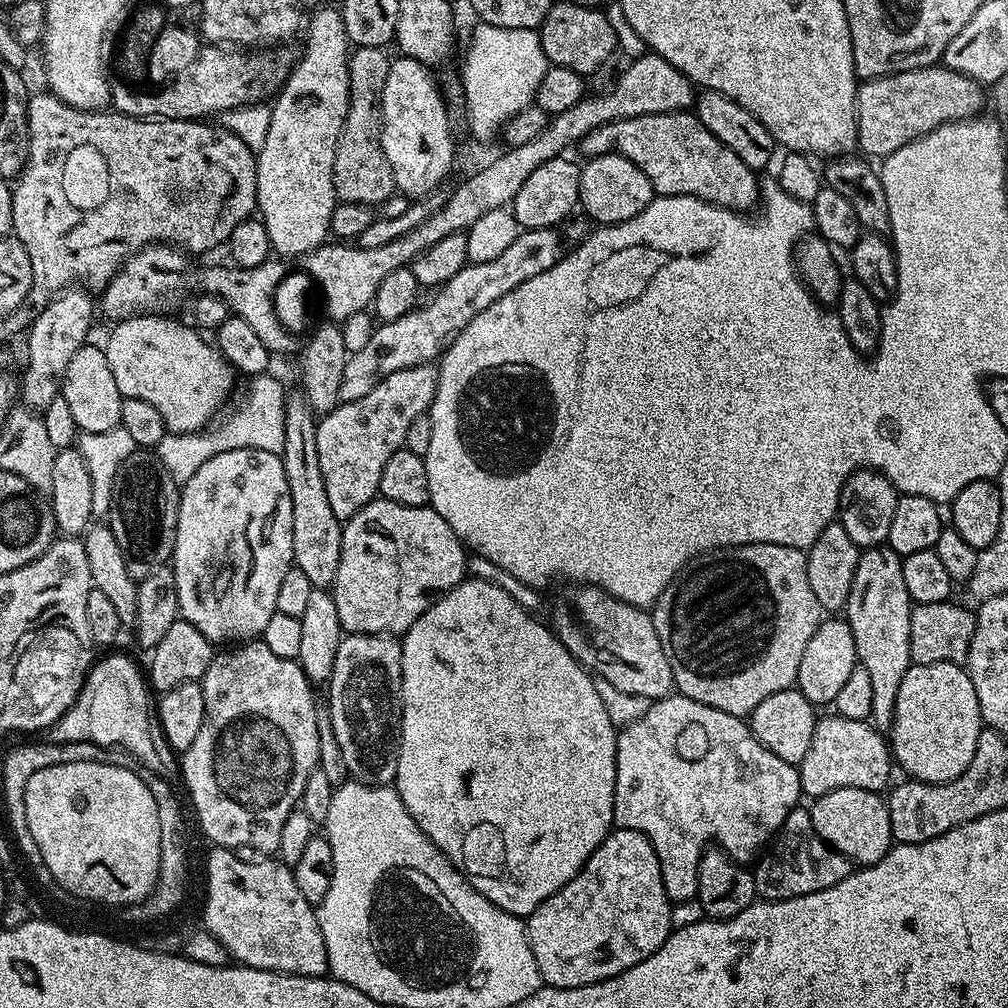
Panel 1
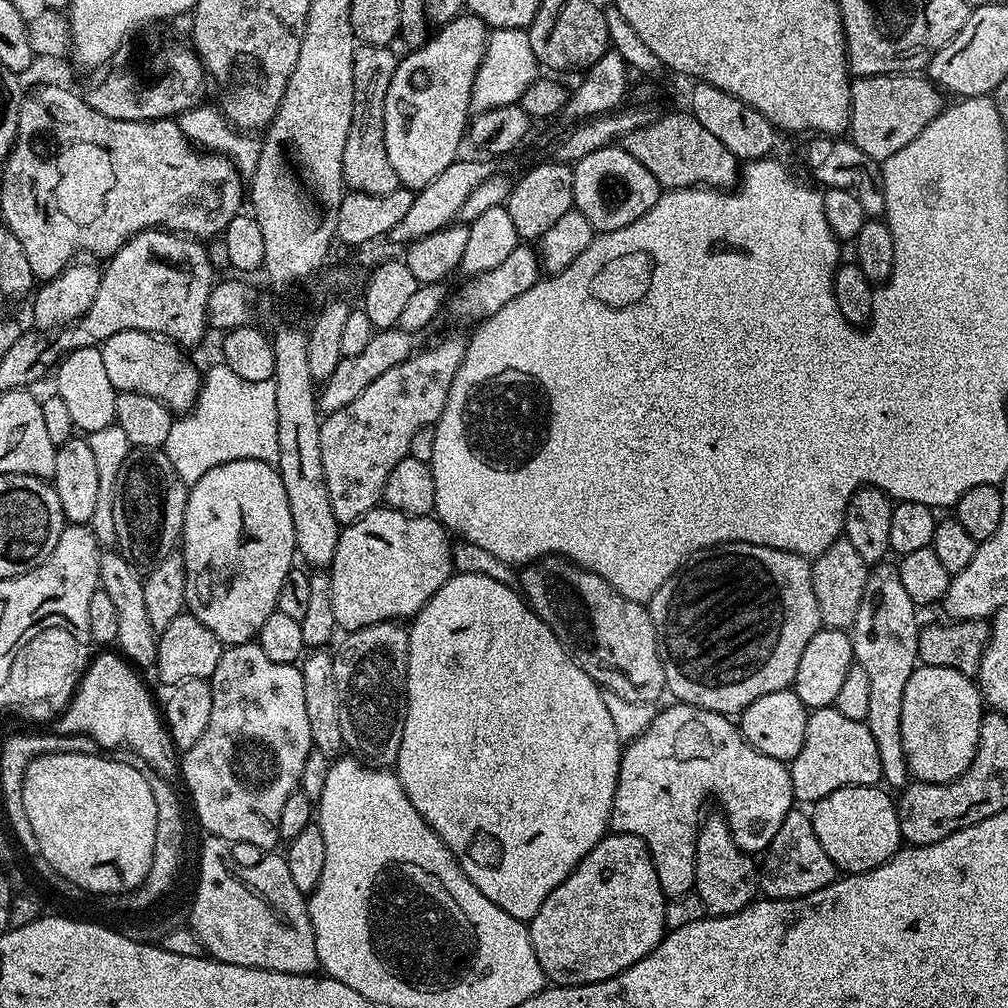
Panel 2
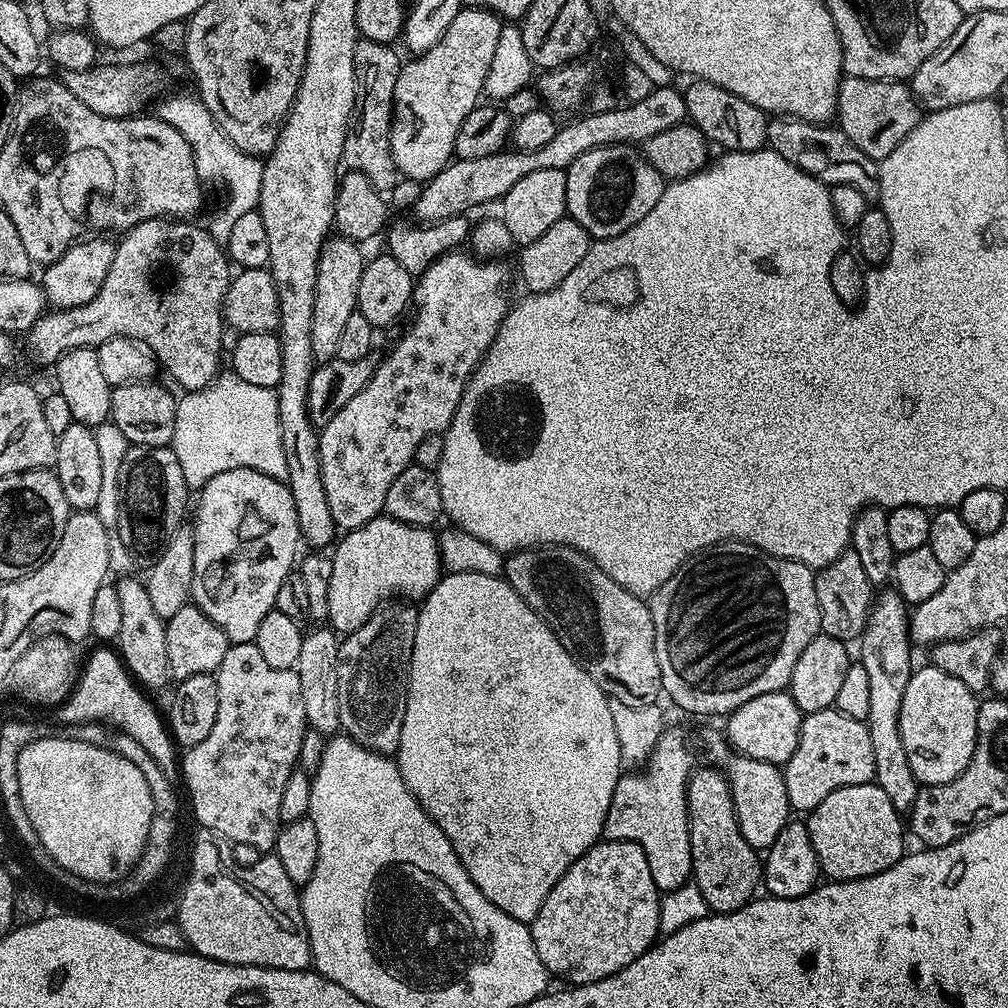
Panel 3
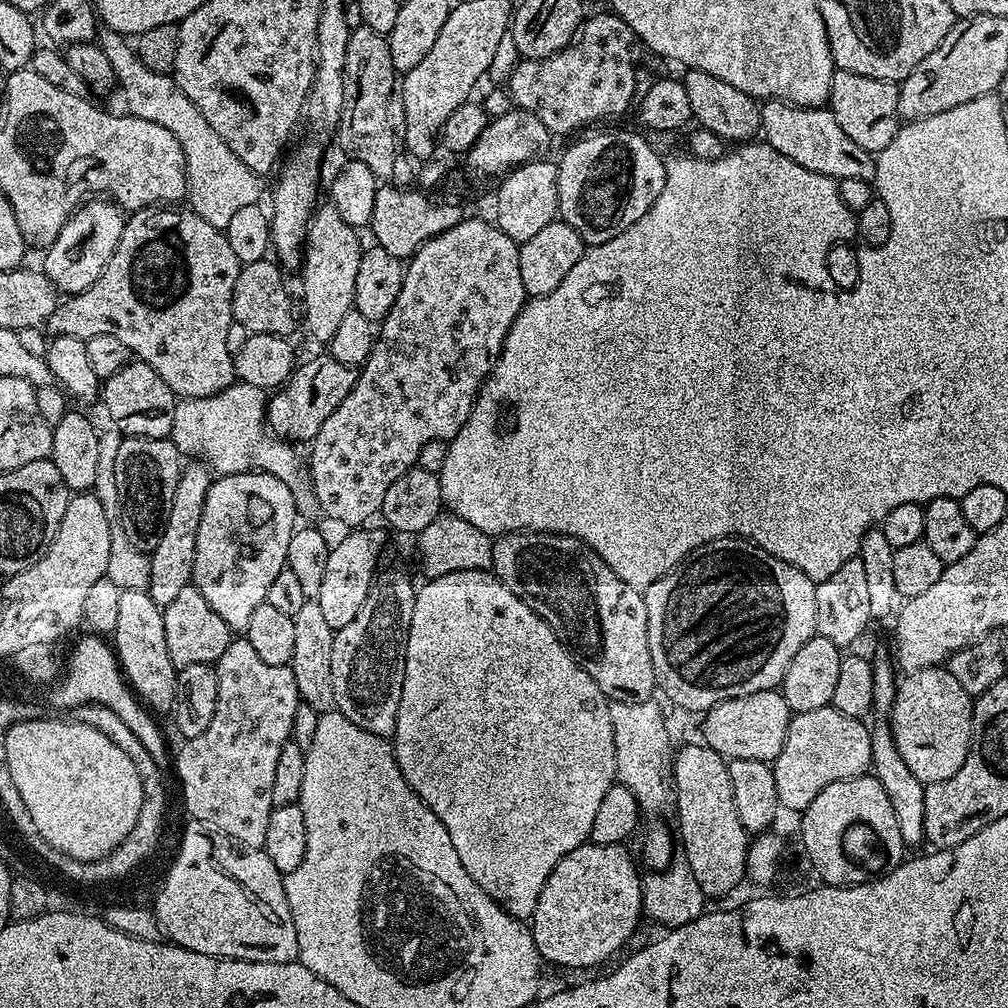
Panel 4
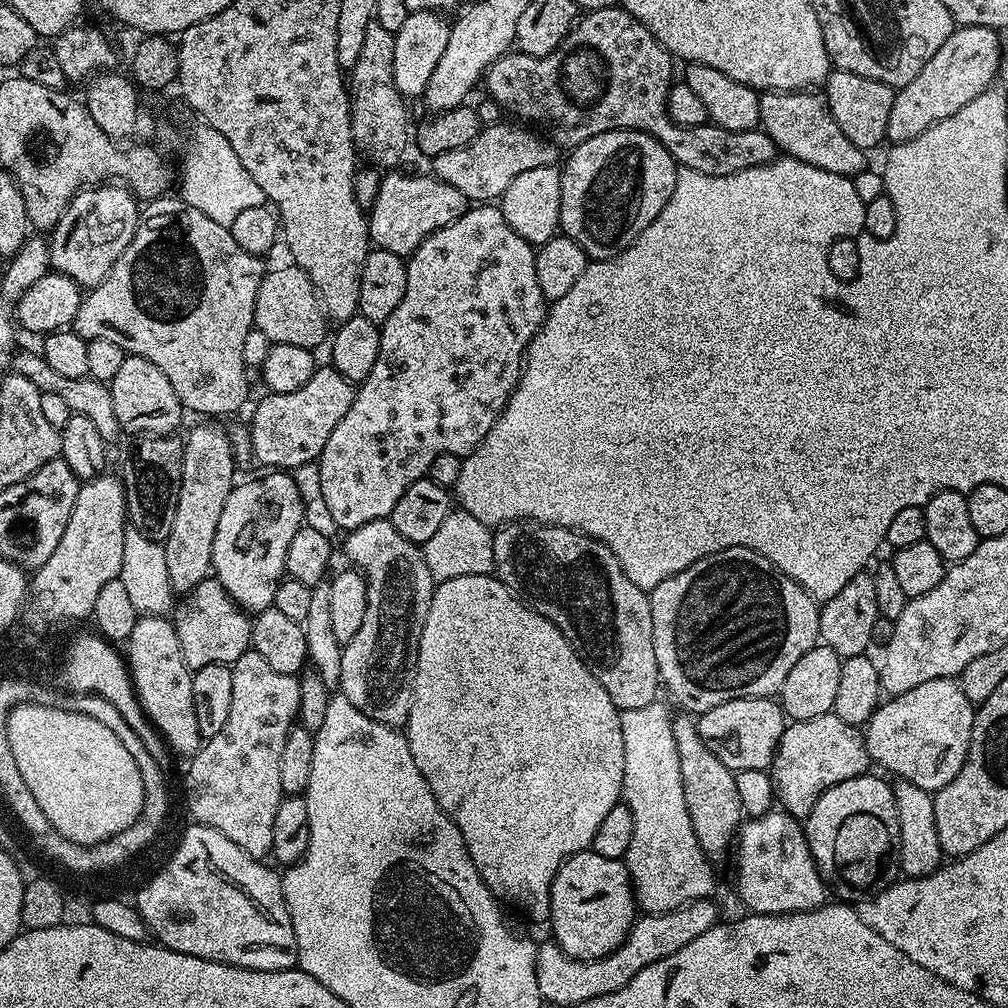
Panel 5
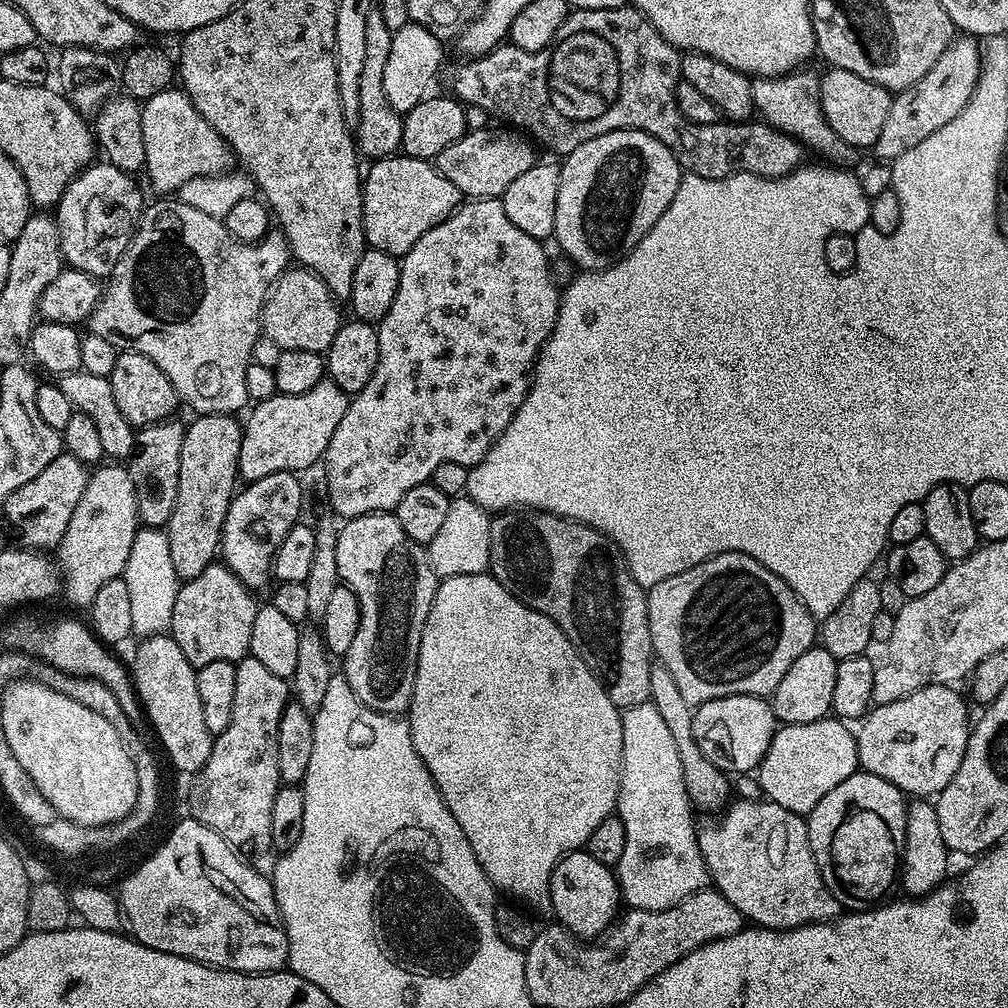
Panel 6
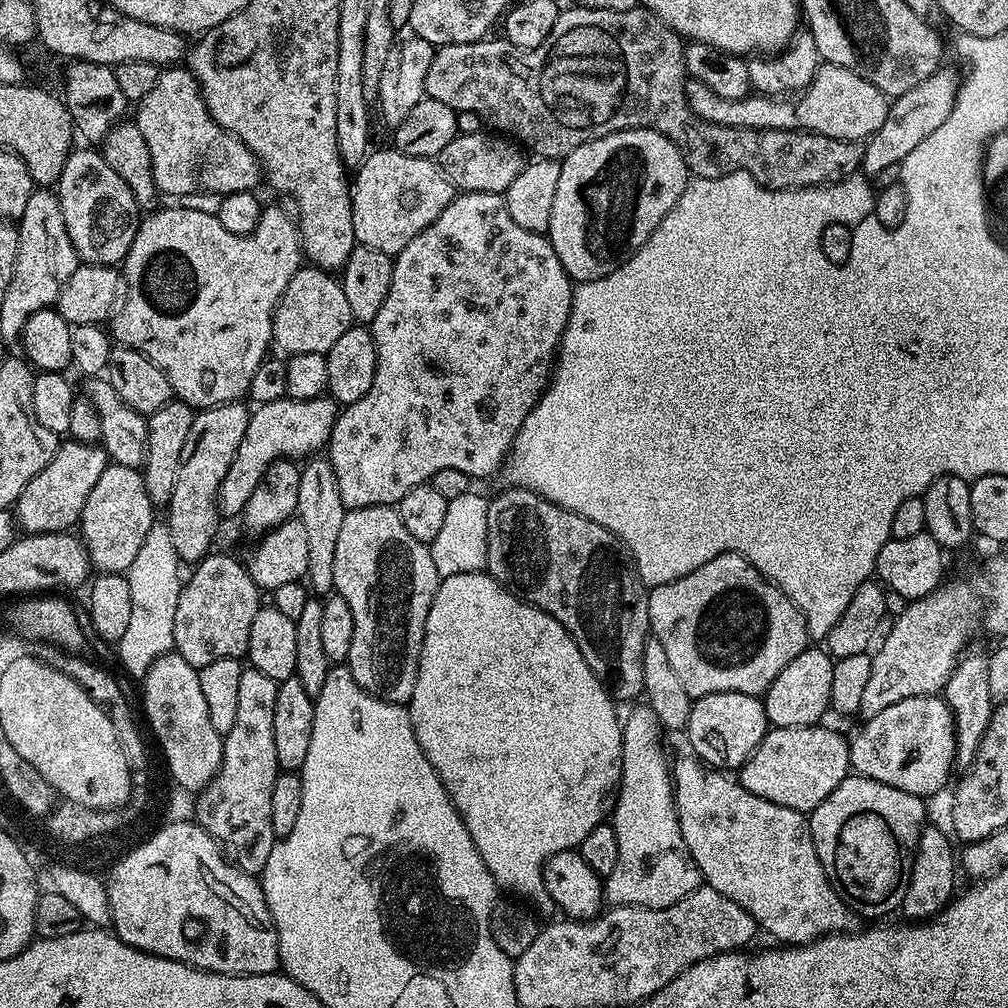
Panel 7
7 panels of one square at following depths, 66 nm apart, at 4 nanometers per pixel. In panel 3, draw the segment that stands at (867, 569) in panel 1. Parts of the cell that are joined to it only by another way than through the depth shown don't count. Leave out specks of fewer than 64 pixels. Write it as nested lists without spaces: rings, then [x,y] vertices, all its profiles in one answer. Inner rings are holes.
[[[889,590],[875,597],[868,611],[868,620],[858,639],[860,656],[858,663],[866,666],[866,675],[870,681],[870,714],[866,721],[870,730],[870,743],[874,750],[875,784],[879,786],[890,802],[901,814],[911,813],[914,798],[921,790],[914,770],[910,770],[910,758],[906,758],[906,746],[902,746],[900,733],[900,715],[902,697],[914,671],[912,651],[914,645],[910,631],[910,608],[900,597],[899,592]]]

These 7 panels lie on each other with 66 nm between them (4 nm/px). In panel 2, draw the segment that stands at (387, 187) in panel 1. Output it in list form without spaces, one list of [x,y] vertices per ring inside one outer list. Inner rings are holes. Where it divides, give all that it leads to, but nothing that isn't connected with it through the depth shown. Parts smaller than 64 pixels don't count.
[[[360,44],[354,54],[354,118],[350,122],[350,134],[346,134],[346,150],[342,150],[342,174],[344,183],[353,192],[365,192],[381,196],[382,194],[394,194],[394,190],[401,187],[398,174],[394,174],[394,166],[390,166],[390,157],[386,154],[386,90],[390,90],[390,78],[394,78],[396,69],[397,53],[392,53],[393,49],[388,46],[374,46],[373,44]]]

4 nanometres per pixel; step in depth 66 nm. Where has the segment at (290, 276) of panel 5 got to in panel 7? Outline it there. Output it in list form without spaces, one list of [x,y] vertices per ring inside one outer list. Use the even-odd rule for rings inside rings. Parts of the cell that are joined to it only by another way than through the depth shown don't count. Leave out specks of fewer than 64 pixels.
[[[302,266],[294,278],[287,283],[286,290],[277,304],[275,314],[272,316],[272,339],[275,347],[284,351],[285,355],[298,353],[322,353],[327,355],[331,346],[337,342],[346,330],[353,327],[354,321],[347,304],[345,291],[339,281],[329,271],[315,266]]]

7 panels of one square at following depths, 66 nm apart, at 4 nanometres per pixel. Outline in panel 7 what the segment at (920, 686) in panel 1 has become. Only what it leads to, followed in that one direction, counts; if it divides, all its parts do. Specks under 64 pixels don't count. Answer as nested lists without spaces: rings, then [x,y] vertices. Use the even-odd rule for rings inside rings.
[[[939,695],[902,698],[902,702],[886,706],[886,710],[861,725],[860,733],[851,737],[848,749],[850,768],[855,775],[921,798],[934,795],[947,782],[956,758],[956,727],[952,711]]]

